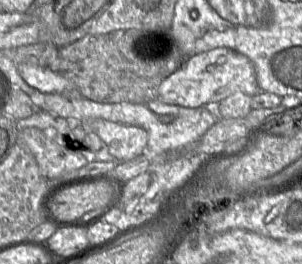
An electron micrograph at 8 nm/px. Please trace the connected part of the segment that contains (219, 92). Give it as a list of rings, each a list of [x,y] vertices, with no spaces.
[[[226,47],[215,48],[186,58],[186,61],[158,88],[157,99],[187,108],[219,103],[234,93],[254,96],[260,92],[256,70],[245,55]]]

